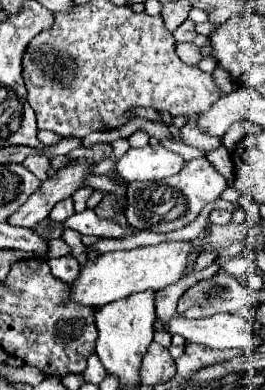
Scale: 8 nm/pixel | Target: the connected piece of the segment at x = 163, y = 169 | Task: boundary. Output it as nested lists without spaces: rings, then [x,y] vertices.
[[[162,146],[152,148],[130,148],[120,160],[116,160],[116,174],[124,182],[136,180],[162,180],[172,174],[178,174],[184,166],[184,158]]]

